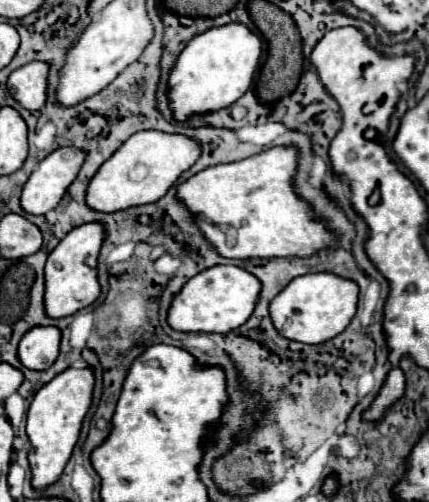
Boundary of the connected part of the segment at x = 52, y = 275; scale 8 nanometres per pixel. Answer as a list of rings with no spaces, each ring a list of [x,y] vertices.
[[[87,223],[67,233],[59,245],[49,253],[45,263],[45,315],[51,319],[73,315],[89,307],[99,297],[97,281],[97,257],[103,245],[103,227],[99,223]]]

